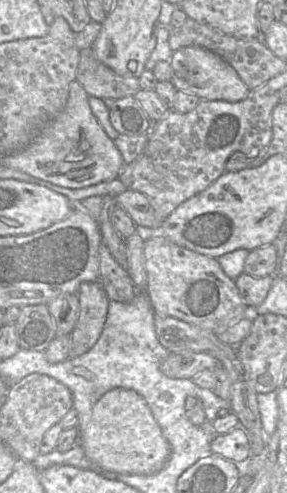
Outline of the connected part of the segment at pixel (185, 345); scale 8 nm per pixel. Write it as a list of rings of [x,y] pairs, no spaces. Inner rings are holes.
[[[155,313],[154,325],[157,338],[160,344],[171,353],[180,352],[195,352],[195,353],[207,353],[215,357],[228,373],[231,381],[231,397],[229,399],[231,403],[231,411],[239,420],[239,426],[242,427],[248,436],[250,448],[252,445],[252,429],[253,418],[251,417],[252,409],[249,405],[248,394],[248,375],[245,372],[243,365],[238,357],[238,349],[235,346],[227,345],[221,342],[216,333],[211,330],[201,329],[189,323],[183,322],[177,318],[164,316]]]

